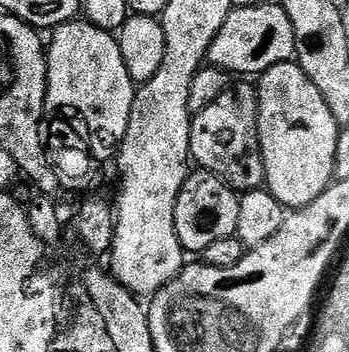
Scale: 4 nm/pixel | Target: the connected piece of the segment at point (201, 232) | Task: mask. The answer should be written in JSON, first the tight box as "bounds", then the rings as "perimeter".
{"bounds":[174,170,240,254],"perimeter":[[[203,170],[189,171],[186,182],[176,199],[174,222],[180,245],[185,253],[203,254],[206,246],[219,242],[221,238],[230,238],[238,230],[238,206],[240,196],[237,189],[231,188],[224,180],[220,180],[212,172]]]}

